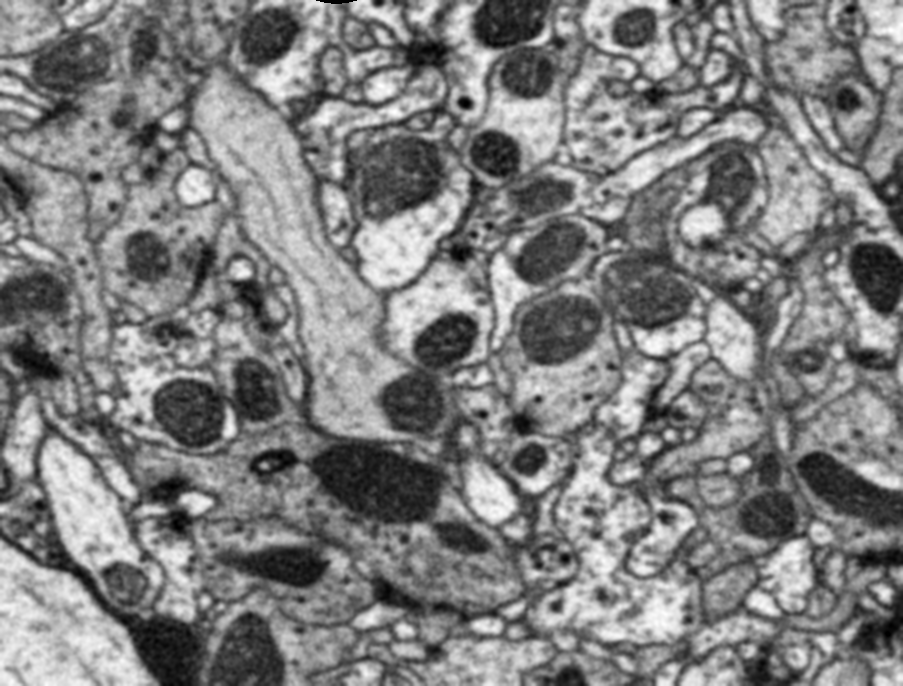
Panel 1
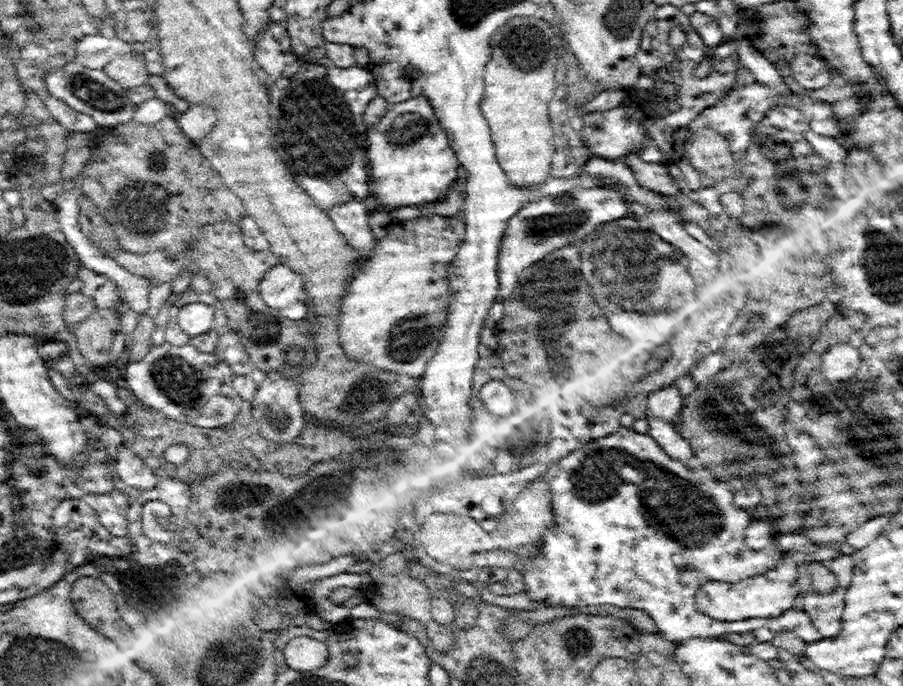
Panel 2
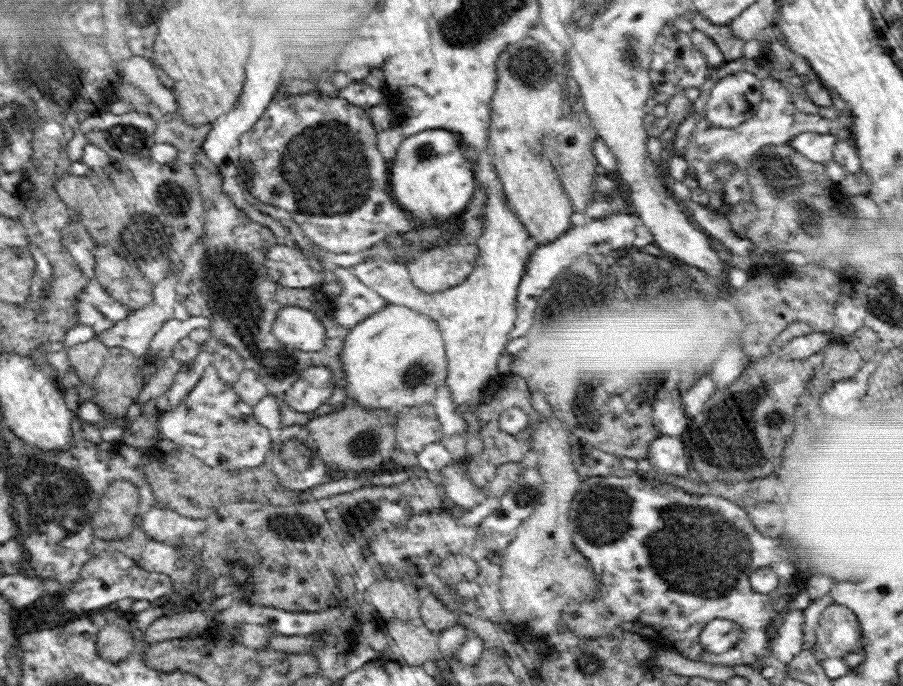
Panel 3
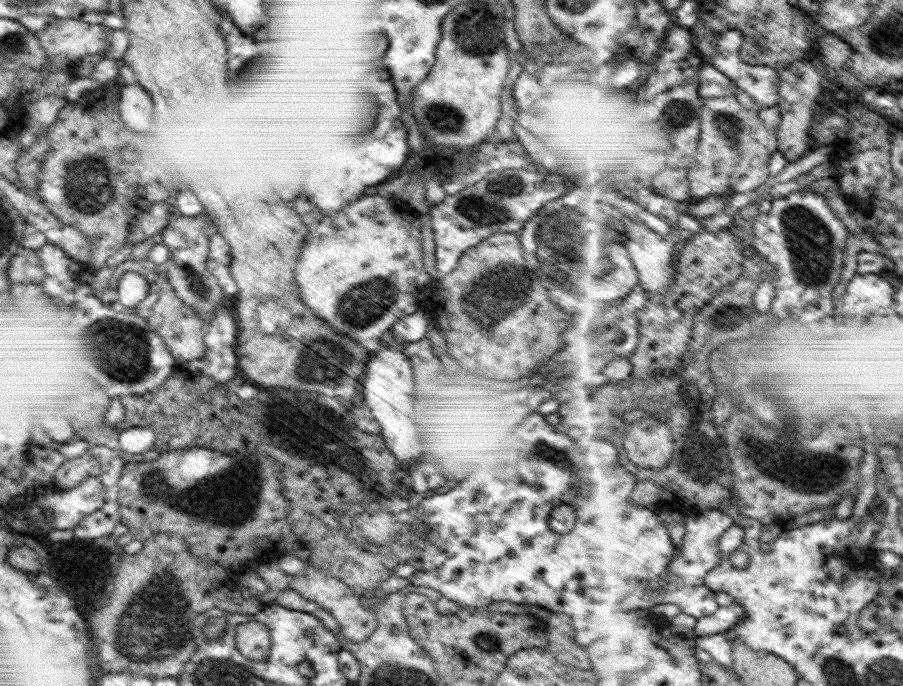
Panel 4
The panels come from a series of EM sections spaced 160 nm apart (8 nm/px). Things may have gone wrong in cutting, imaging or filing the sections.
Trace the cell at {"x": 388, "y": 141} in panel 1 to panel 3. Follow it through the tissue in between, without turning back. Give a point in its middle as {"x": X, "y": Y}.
{"x": 431, "y": 179}

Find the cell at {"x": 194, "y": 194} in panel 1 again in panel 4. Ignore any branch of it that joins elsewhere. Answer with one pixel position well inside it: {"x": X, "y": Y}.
{"x": 137, "y": 108}

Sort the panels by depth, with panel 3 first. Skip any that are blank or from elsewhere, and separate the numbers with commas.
3, 2, 4, 1

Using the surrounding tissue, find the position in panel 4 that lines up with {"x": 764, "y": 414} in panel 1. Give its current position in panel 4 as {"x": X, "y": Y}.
{"x": 691, "y": 368}

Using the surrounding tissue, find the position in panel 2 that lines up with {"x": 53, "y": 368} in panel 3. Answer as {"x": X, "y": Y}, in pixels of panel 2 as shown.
{"x": 36, "y": 327}

